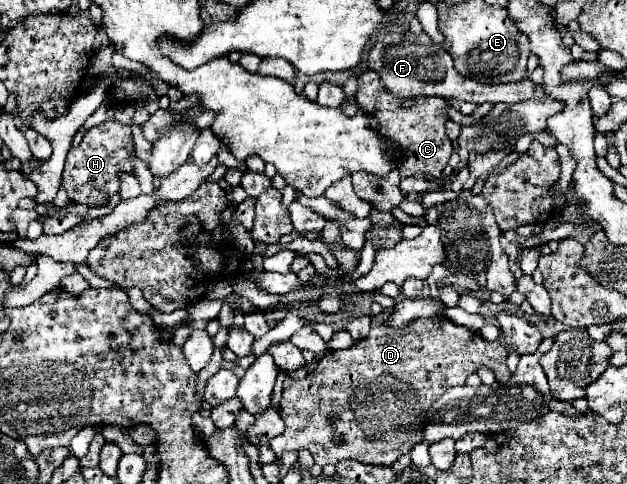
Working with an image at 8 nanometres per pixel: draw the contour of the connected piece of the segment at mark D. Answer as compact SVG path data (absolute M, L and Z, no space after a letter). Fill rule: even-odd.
M392 308L382 310L378 316L372 316L370 334L344 350L326 350L318 360L316 370L306 378L288 378L284 382L284 392L280 400L282 418L286 430L270 442L270 448L276 456L284 452L308 450L316 464L338 464L340 460L356 458L366 464L386 464L390 466L398 456L408 454L410 446L422 438L422 422L426 410L432 402L452 386L466 384L468 374L486 366L496 374L498 382L510 380L510 370L506 366L508 350L500 342L488 342L480 332L472 332L460 324L454 324L446 316L416 318L408 322L408 328L394 328L388 324ZM334 414L336 426L330 426L326 416Z

